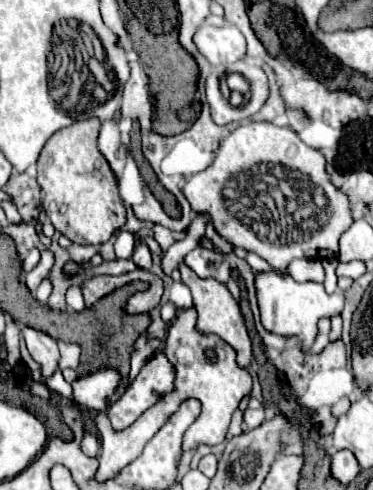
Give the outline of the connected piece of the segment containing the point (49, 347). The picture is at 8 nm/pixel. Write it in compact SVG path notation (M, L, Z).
M20 323L20 331L22 331L22 337L26 341L26 347L32 355L32 359L36 363L40 363L42 367L42 375L52 375L56 369L58 369L58 341L52 339L50 335L44 335L44 331L36 331L34 327L24 327Z

